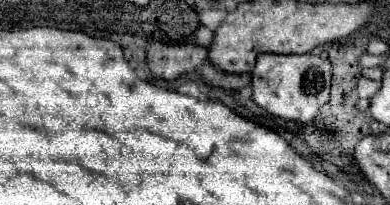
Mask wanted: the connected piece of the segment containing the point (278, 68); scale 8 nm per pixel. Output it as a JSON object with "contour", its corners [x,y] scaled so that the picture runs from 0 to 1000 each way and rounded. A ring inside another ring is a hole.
{"contour":[[[664,259],[659,317],[644,356],[644,405],[649,405],[649,483],[674,532],[726,580],[797,600],[813,571],[818,532],[844,493],[849,298],[808,259],[787,268]]]}

